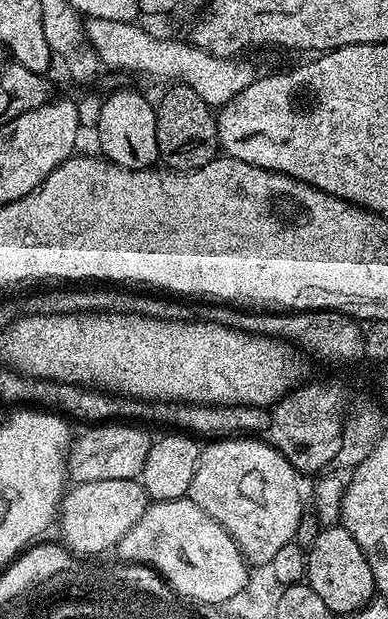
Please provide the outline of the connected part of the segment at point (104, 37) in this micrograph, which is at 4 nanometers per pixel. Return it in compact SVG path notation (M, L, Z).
M90 17L84 22L84 30L85 36L87 37L87 41L92 45L95 52L97 52L98 57L100 59L100 64L104 68L111 68L117 71L129 71L131 73L147 73L153 77L159 77L161 79L173 79L169 81L176 81L182 83L186 87L194 88L195 91L199 94L201 100L203 100L206 104L210 107L222 107L230 102L233 98L235 98L239 92L242 92L243 89L247 87L247 85L253 83L254 79L257 77L257 73L253 71L252 67L247 63L241 63L239 61L235 61L234 58L217 58L213 54L207 53L205 50L199 49L197 46L193 45L192 42L188 40L179 41L177 39L167 39L165 37L155 37L151 35L149 32L135 26L134 22L124 22L124 21L117 21L117 20L107 20L105 18L95 18Z

